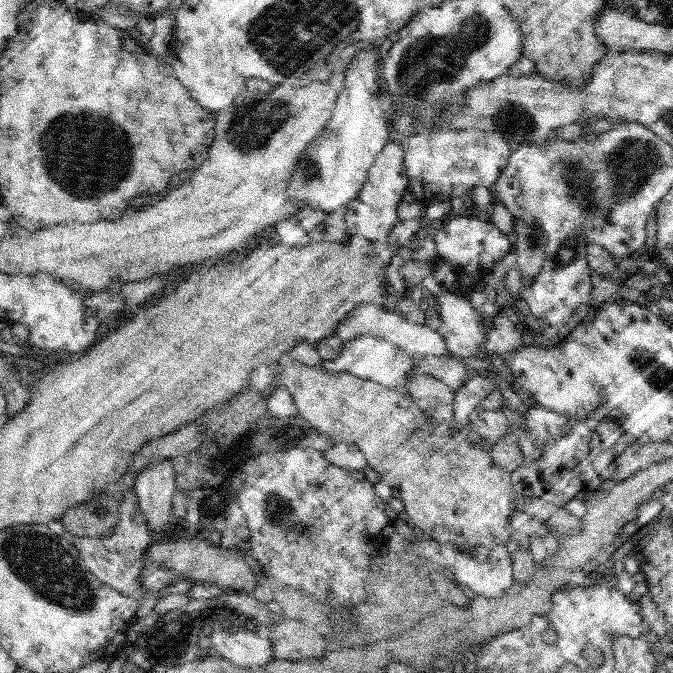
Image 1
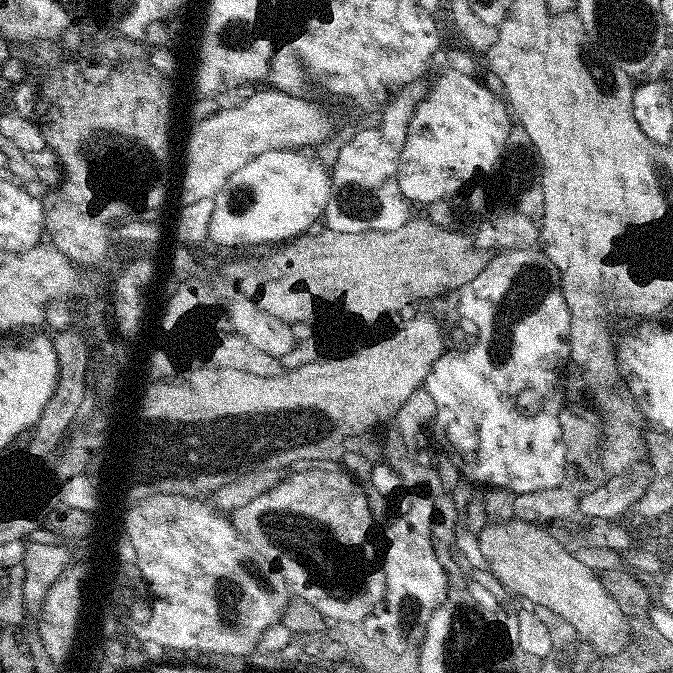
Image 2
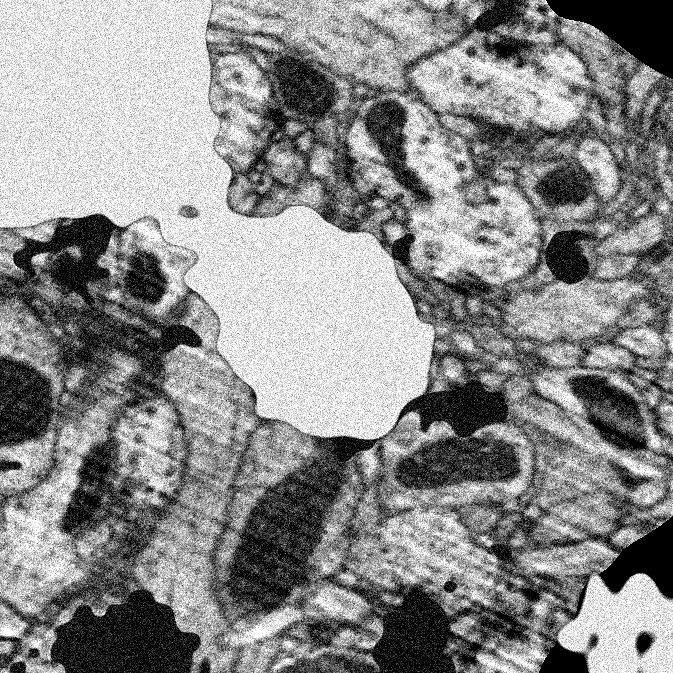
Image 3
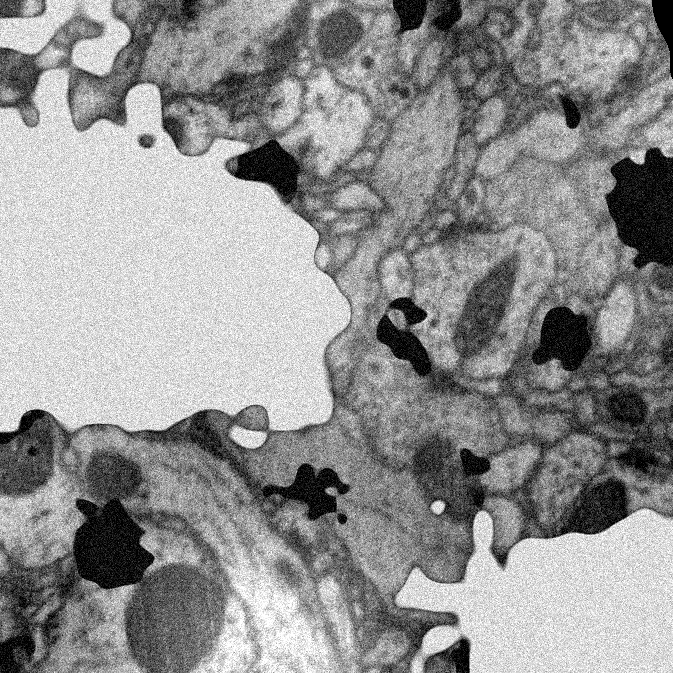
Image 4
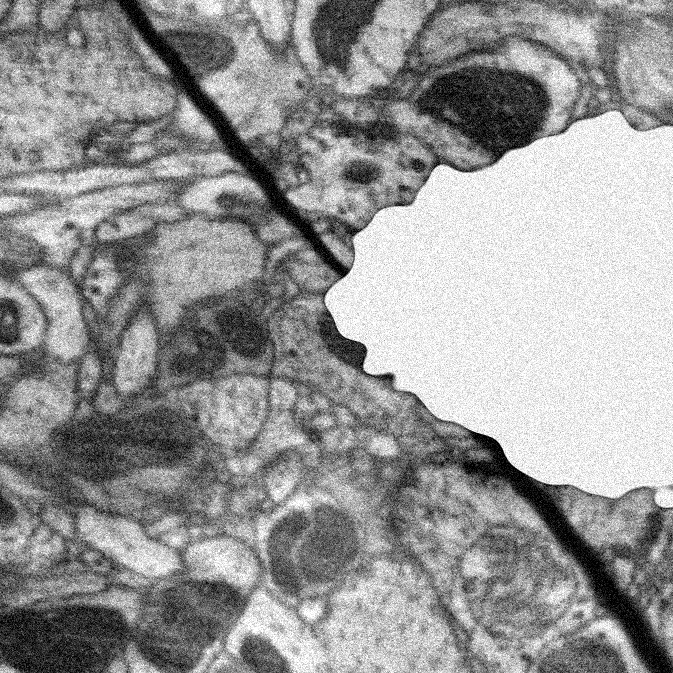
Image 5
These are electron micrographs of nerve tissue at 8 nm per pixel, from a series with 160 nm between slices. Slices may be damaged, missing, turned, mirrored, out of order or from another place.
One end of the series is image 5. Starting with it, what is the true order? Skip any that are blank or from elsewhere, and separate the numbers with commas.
5, 1, 4, 3, 2

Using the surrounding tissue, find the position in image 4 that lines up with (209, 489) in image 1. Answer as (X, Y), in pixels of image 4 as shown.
(467, 416)

